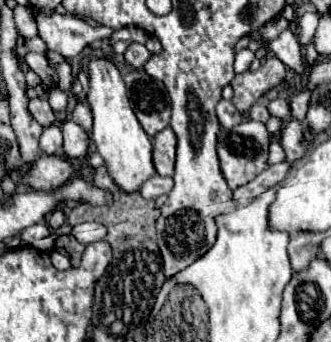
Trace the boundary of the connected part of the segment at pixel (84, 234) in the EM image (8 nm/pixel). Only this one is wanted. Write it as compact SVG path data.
M81 223L81 225L75 225L71 231L71 235L83 245L101 241L105 237L105 233L107 233L107 227L101 223Z

